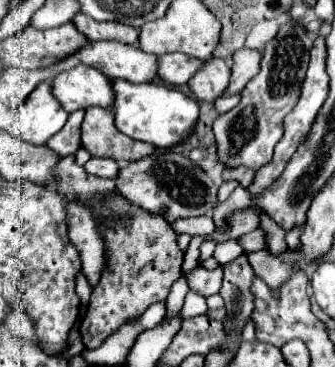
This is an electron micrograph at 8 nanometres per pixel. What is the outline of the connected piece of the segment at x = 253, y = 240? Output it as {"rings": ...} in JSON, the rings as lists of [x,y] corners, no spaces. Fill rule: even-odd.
{"rings":[[[257,228],[257,230],[241,236],[239,240],[241,240],[243,250],[247,250],[247,252],[255,252],[255,250],[265,248],[265,232],[263,232],[263,228]]]}

